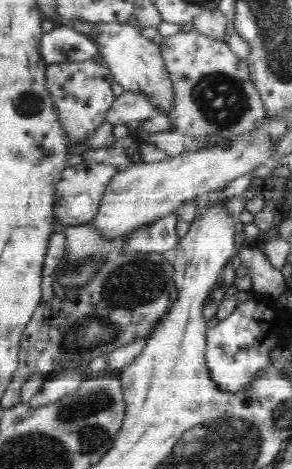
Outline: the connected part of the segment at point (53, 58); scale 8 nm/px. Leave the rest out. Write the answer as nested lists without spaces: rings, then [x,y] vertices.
[[[66,24],[54,26],[44,34],[40,43],[41,58],[47,65],[82,62],[99,54],[93,40]]]

